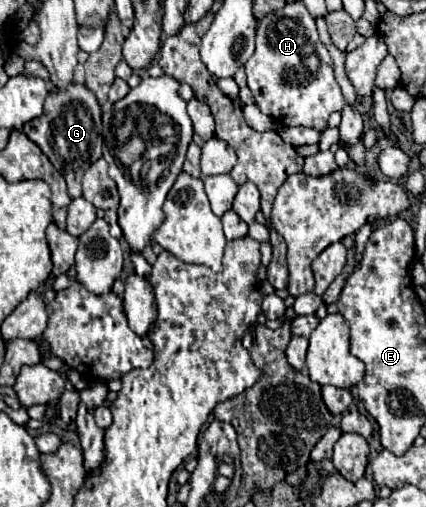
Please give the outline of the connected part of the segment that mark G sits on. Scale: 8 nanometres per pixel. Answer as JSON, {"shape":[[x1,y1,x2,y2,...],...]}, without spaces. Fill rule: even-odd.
{"shape":[[71,84,65,92,51,92,45,98,41,118,33,118,23,126,23,132,43,150,51,164,63,174,71,198,81,196,81,178,85,170,101,158,101,106,91,90,83,84]]}

